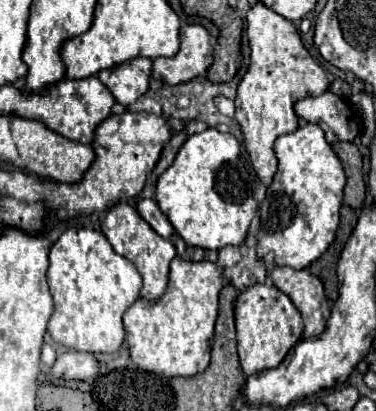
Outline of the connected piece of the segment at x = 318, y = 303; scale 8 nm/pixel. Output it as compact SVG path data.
M287 266L273 268L271 278L273 284L283 294L287 294L301 312L305 322L303 338L319 336L325 330L325 322L329 318L329 304L323 294L321 280L311 276L307 270L293 270Z

